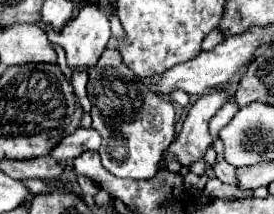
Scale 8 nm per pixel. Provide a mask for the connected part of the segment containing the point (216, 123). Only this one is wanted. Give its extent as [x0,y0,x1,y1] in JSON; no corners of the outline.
[210,101,240,139]

